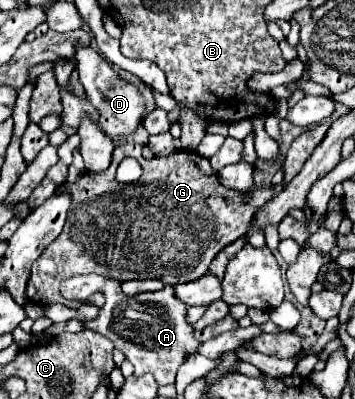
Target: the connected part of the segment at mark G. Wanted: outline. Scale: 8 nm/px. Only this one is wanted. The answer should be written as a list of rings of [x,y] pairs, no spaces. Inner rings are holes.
[[[319,123],[291,143],[283,162],[283,185],[267,185],[263,189],[253,187],[249,193],[225,189],[219,183],[217,173],[209,167],[209,161],[197,153],[179,151],[173,155],[157,155],[155,159],[147,161],[141,155],[141,145],[135,145],[135,143],[117,145],[113,153],[113,161],[107,171],[103,173],[87,171],[73,185],[65,185],[65,191],[71,195],[73,205],[69,209],[69,217],[65,221],[61,235],[41,253],[41,257],[31,267],[31,277],[27,281],[29,301],[39,305],[49,305],[49,303],[65,305],[67,299],[61,299],[59,283],[67,277],[85,275],[85,273],[99,273],[103,277],[113,277],[117,281],[159,279],[165,285],[177,285],[177,283],[199,279],[201,275],[207,273],[209,263],[225,245],[245,235],[245,229],[249,221],[255,217],[257,209],[265,205],[271,197],[275,197],[279,191],[283,191],[285,185],[301,171],[305,161],[321,143],[321,137],[325,137],[327,129],[329,129],[329,123]],[[125,157],[135,157],[143,169],[141,177],[133,183],[119,183],[115,179],[115,169]]]

